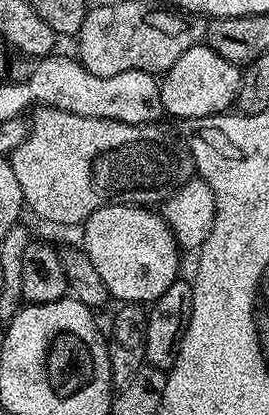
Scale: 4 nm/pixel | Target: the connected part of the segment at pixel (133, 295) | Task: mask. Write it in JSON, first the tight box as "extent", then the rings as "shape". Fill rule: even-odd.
{"extent":[83,204,182,306],"shape":[[[108,204],[95,210],[95,214],[85,219],[83,231],[85,231],[83,251],[91,258],[99,278],[103,278],[103,286],[107,286],[109,295],[114,301],[148,306],[158,300],[163,290],[167,290],[167,286],[171,286],[179,278],[180,272],[177,271],[181,268],[182,253],[179,251],[177,239],[167,226],[164,215],[152,207]]]}

